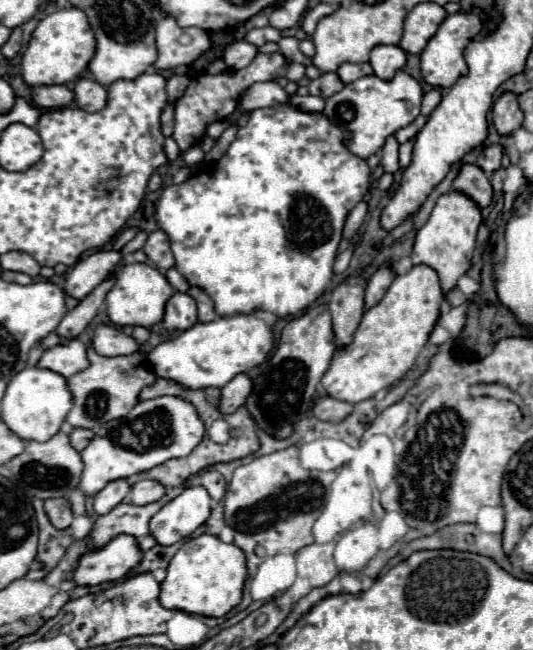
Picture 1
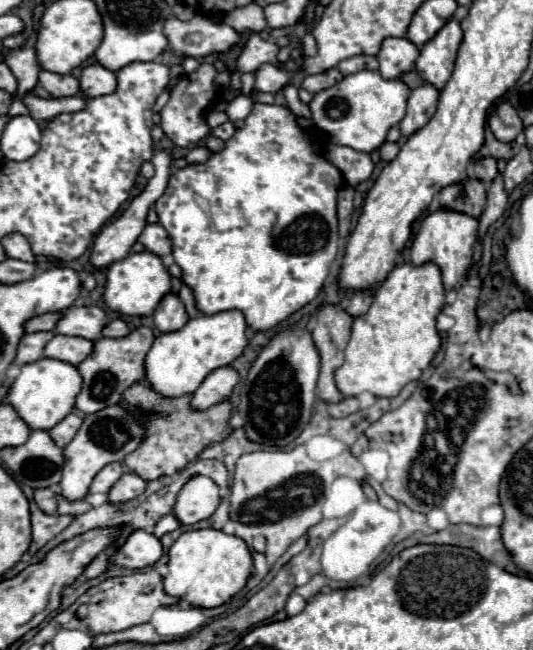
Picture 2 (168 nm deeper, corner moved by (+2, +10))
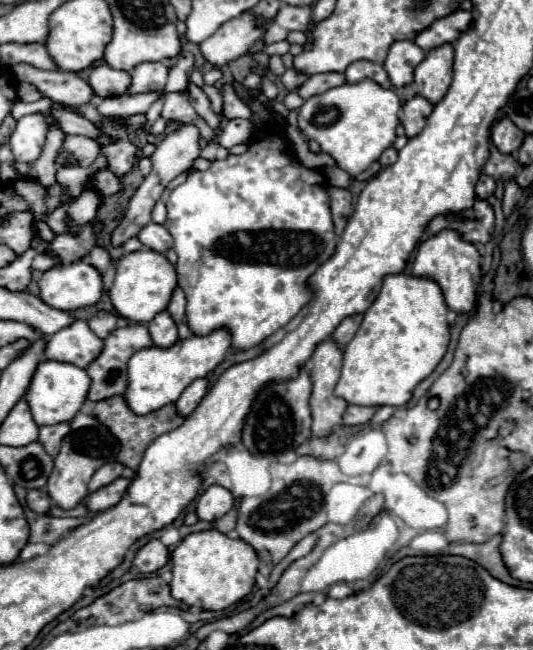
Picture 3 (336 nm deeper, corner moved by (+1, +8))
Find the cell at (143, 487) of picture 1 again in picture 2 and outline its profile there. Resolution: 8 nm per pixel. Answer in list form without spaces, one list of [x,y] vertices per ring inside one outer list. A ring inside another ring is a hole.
[[[128,472],[120,478],[120,482],[116,482],[116,486],[112,486],[112,490],[108,492],[108,502],[122,504],[132,498],[138,498],[144,490],[146,490],[146,480]]]

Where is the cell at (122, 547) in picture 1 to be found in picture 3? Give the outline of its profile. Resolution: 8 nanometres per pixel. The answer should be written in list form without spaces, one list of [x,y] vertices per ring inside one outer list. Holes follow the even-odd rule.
[[[149,540],[145,546],[141,546],[133,558],[133,566],[141,574],[151,574],[163,568],[169,560],[169,550],[159,540]]]

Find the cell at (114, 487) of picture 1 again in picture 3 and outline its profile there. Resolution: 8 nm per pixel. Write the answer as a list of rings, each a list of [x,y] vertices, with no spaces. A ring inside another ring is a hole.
[[[109,462],[109,464],[103,464],[91,478],[89,482],[89,492],[95,492],[107,484],[111,484],[113,480],[117,480],[121,476],[121,470],[123,466],[119,462]]]

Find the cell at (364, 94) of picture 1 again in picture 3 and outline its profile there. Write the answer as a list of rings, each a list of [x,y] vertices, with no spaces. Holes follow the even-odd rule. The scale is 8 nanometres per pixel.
[[[365,78],[355,84],[343,84],[323,94],[311,96],[299,108],[299,130],[319,142],[321,150],[337,160],[337,166],[357,176],[371,162],[379,160],[383,150],[395,142],[395,130],[399,126],[401,102],[397,94],[377,82]]]

